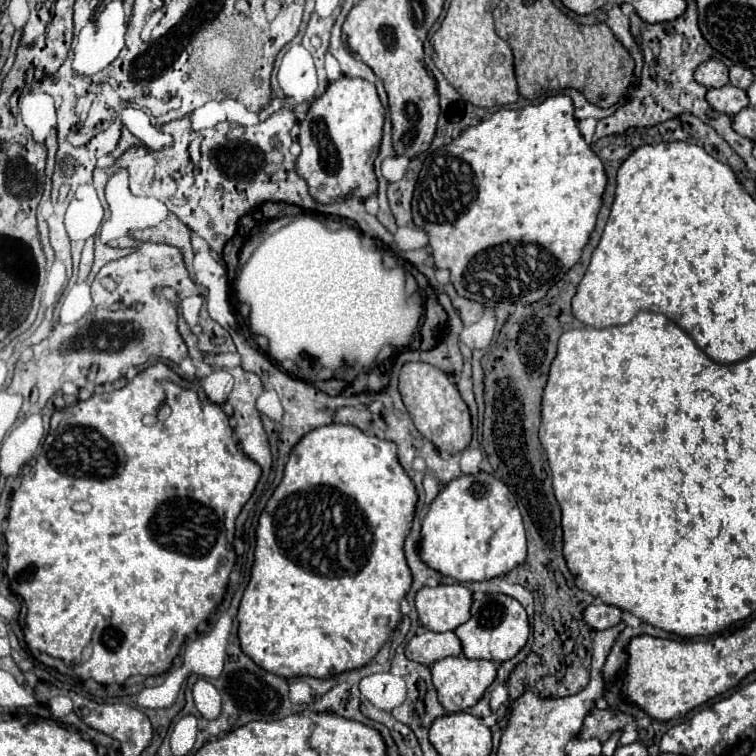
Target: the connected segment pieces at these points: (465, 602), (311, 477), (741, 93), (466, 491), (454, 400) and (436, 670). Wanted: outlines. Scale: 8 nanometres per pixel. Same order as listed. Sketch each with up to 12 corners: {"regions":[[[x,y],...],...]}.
{"regions":[[[463,584],[423,586],[415,608],[425,630],[455,630],[471,618]],[[327,424],[259,516],[241,650],[361,668],[411,588],[397,446]],[[725,84],[709,88],[705,100],[733,116],[749,106],[747,92]],[[461,474],[421,522],[421,560],[457,582],[525,560],[521,512]],[[407,362],[399,392],[415,428],[441,452],[471,442],[457,386]],[[449,656],[431,664],[441,706],[461,712],[493,684],[489,660]]]}

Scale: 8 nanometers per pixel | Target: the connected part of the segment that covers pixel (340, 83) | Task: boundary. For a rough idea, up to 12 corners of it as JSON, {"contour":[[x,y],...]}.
{"contour":[[343,76],[299,122],[297,174],[327,204],[377,190],[375,84]]}

